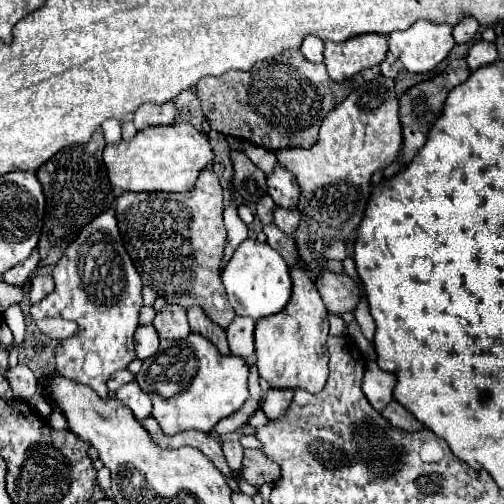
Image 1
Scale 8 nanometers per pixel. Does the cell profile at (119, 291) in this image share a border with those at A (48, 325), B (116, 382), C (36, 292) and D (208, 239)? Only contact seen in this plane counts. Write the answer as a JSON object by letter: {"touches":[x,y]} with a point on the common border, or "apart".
{"A":{"touches":[64,319]},"B":{"touches":[110,376]},"C":{"touches":[48,294]},"D":{"touches":[125,247]}}

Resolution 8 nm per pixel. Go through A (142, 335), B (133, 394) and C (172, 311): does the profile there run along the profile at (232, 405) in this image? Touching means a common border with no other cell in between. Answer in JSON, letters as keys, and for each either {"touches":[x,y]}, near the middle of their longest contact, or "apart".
{"A":{"touches":[154,352]},"B":{"touches":[146,393]},"C":{"touches":[177,338]}}

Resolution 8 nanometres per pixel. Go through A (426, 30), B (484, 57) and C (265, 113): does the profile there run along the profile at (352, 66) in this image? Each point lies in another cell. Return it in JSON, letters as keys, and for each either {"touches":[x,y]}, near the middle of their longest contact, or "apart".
{"A":{"touches":[387,43]},"B":"apart","C":{"touches":[329,74]}}

